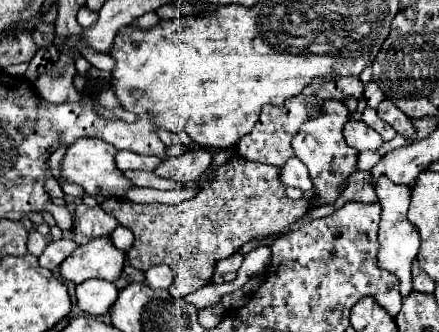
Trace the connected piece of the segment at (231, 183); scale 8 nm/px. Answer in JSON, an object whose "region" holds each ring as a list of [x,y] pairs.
{"region":[[[234,153],[224,165],[214,167],[210,177],[202,179],[198,193],[188,201],[178,205],[138,205],[110,197],[100,207],[134,233],[134,245],[126,255],[130,265],[140,271],[148,271],[154,265],[170,265],[176,275],[170,293],[184,299],[192,289],[210,283],[214,263],[230,257],[256,235],[290,227],[306,213],[308,201],[294,201],[286,195],[280,167],[246,161]]]}

